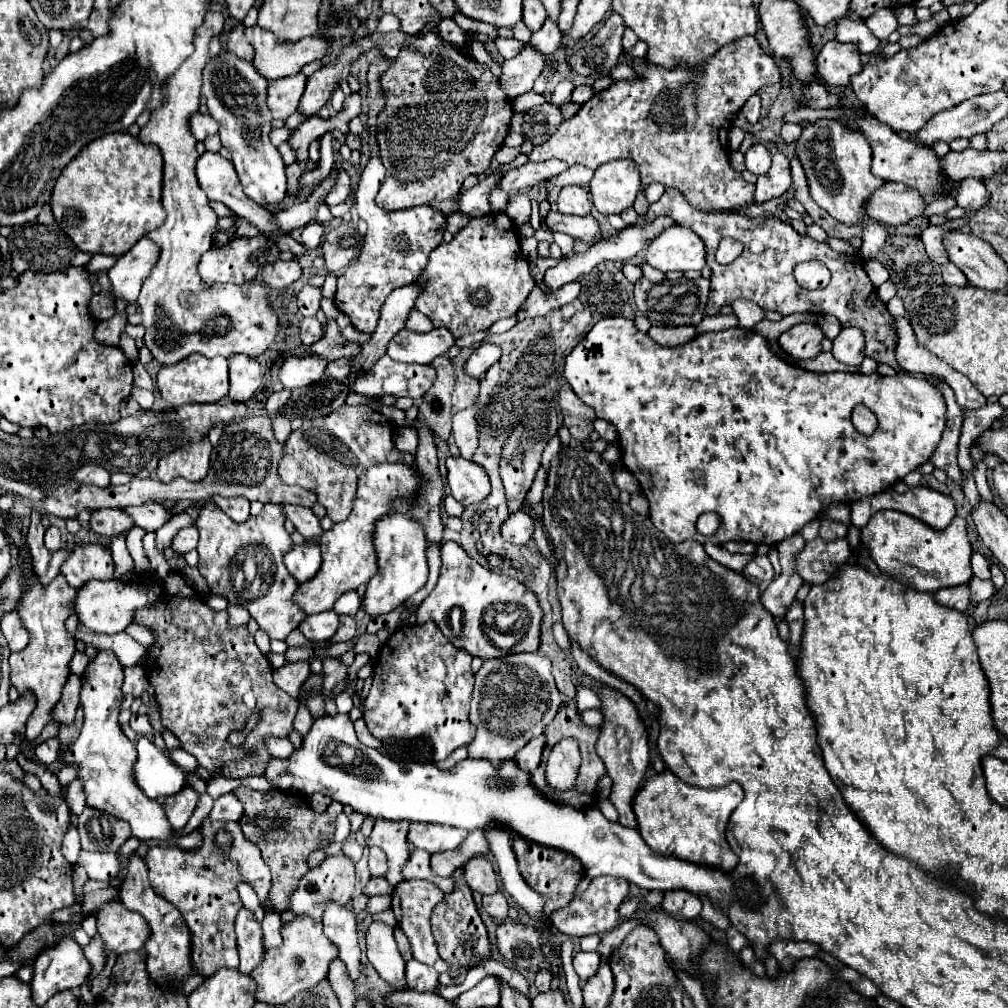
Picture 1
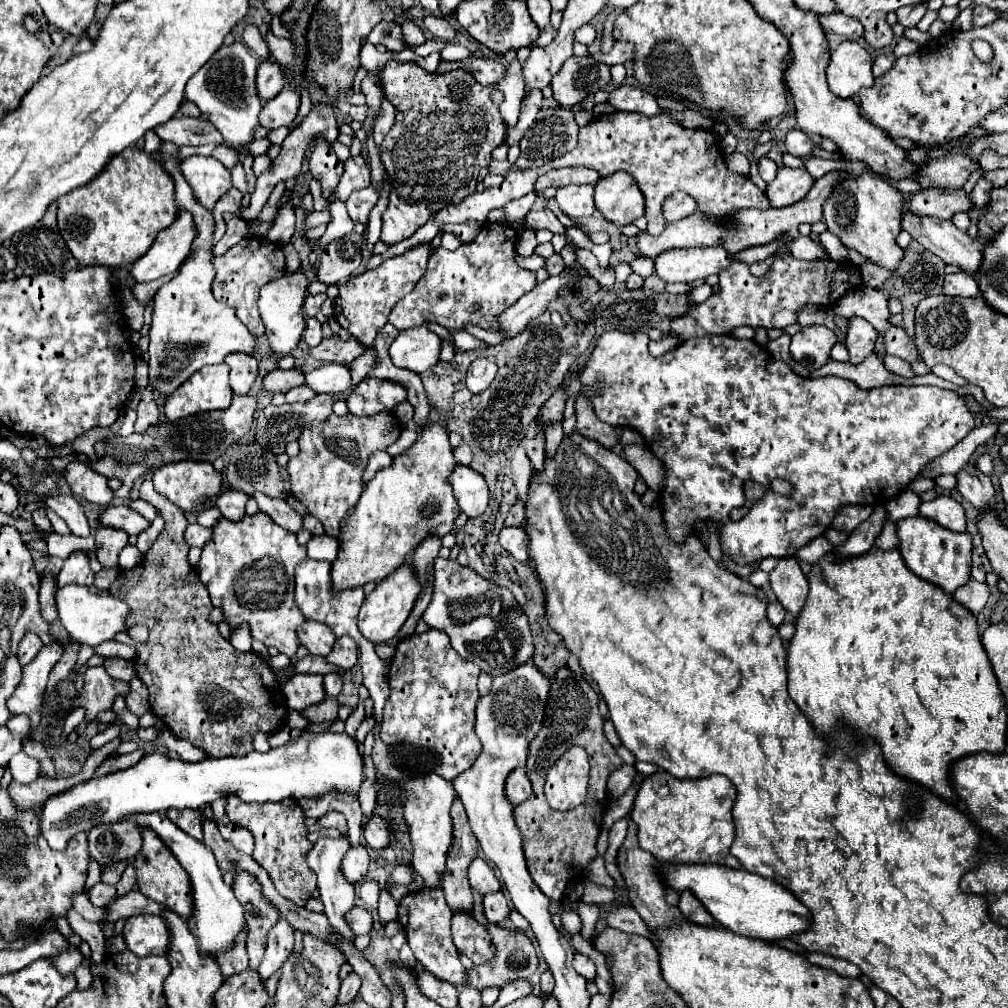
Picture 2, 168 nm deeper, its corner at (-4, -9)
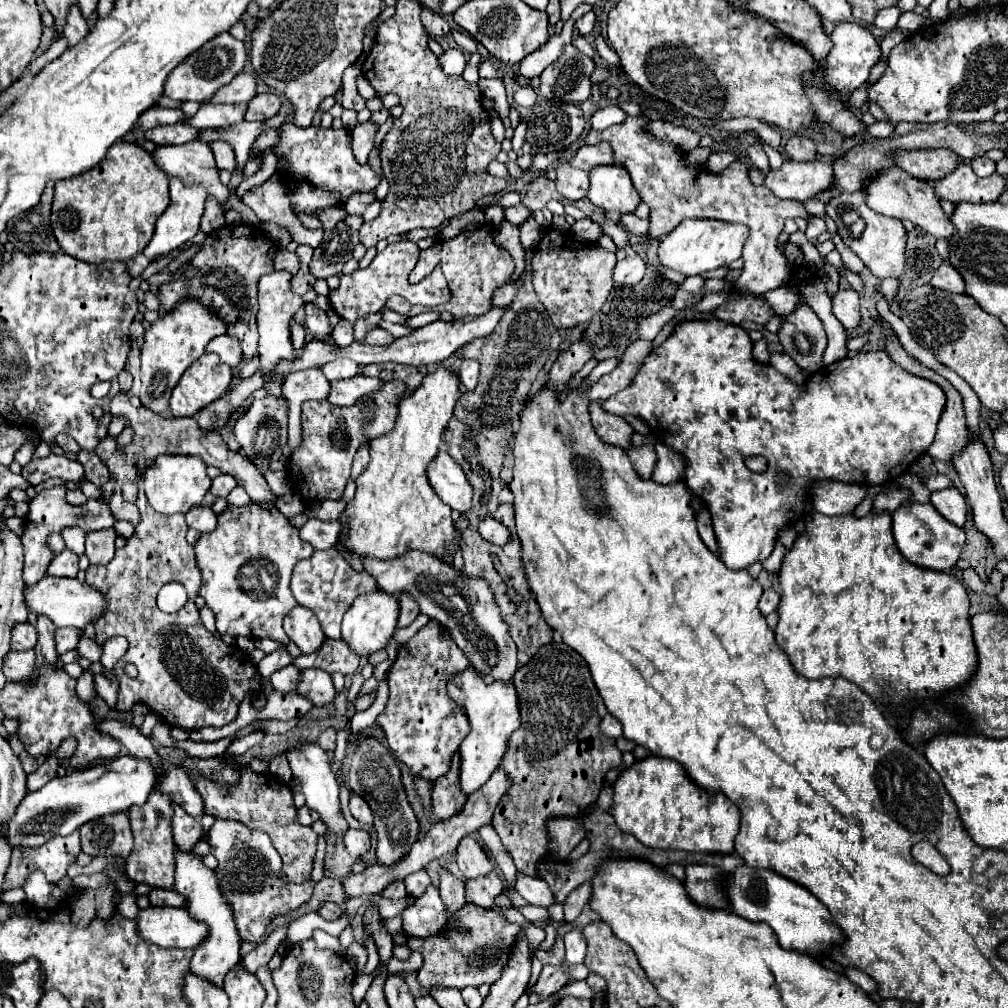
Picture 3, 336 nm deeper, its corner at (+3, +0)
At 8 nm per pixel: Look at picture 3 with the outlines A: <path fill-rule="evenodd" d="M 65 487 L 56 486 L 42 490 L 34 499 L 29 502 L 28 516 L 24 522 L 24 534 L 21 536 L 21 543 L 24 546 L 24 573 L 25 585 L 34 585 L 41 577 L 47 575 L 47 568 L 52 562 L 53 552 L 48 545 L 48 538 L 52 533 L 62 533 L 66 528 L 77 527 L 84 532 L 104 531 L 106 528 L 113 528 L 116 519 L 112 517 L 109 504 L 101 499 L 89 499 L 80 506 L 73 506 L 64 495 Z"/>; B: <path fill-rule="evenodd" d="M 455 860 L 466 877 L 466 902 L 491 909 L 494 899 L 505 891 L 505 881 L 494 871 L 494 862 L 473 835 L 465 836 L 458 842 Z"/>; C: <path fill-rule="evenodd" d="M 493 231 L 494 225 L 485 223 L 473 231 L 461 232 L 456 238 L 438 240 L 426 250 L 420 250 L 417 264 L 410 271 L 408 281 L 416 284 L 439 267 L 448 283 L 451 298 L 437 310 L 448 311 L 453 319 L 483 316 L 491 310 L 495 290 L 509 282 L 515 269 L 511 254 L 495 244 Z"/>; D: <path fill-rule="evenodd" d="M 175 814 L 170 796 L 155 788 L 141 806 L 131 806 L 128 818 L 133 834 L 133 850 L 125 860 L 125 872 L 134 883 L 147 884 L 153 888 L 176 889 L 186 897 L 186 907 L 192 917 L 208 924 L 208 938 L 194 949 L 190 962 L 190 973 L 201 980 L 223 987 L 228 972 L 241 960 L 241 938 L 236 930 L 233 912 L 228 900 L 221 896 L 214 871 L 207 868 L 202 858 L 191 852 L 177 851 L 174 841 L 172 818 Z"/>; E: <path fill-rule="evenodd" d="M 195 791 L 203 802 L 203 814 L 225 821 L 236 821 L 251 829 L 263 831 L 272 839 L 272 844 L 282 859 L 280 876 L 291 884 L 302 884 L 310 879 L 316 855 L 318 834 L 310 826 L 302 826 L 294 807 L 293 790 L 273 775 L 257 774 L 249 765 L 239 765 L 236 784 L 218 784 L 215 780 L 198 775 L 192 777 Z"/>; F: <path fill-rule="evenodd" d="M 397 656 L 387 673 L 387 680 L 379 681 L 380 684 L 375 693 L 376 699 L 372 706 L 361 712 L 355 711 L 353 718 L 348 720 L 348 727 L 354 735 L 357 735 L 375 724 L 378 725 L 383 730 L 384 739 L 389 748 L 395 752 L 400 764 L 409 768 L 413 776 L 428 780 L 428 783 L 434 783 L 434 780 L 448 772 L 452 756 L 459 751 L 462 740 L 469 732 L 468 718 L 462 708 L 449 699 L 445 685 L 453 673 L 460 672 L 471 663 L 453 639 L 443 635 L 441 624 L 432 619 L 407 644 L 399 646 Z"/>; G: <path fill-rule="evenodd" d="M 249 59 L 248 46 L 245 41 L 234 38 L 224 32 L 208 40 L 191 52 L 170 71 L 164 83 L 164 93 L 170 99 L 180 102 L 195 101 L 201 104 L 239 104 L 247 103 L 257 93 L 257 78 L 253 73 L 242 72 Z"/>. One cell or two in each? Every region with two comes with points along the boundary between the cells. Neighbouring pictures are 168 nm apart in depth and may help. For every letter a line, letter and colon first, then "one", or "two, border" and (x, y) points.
A: one
B: two, border (493, 870), (479, 875), (466, 879)
C: one
D: two, border (176, 850), (174, 852), (173, 888)
E: one
F: two, border (387, 680), (388, 699), (384, 709), (377, 716), (376, 723)
G: two, border (241, 71), (228, 83), (221, 85), (202, 103)

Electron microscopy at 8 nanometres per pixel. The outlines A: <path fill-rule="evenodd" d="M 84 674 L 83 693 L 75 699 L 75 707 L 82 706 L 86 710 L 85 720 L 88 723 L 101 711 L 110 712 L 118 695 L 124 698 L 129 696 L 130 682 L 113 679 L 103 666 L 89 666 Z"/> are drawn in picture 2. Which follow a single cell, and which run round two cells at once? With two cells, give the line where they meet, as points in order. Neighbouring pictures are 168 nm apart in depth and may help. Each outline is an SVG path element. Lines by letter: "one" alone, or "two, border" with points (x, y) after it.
A: one

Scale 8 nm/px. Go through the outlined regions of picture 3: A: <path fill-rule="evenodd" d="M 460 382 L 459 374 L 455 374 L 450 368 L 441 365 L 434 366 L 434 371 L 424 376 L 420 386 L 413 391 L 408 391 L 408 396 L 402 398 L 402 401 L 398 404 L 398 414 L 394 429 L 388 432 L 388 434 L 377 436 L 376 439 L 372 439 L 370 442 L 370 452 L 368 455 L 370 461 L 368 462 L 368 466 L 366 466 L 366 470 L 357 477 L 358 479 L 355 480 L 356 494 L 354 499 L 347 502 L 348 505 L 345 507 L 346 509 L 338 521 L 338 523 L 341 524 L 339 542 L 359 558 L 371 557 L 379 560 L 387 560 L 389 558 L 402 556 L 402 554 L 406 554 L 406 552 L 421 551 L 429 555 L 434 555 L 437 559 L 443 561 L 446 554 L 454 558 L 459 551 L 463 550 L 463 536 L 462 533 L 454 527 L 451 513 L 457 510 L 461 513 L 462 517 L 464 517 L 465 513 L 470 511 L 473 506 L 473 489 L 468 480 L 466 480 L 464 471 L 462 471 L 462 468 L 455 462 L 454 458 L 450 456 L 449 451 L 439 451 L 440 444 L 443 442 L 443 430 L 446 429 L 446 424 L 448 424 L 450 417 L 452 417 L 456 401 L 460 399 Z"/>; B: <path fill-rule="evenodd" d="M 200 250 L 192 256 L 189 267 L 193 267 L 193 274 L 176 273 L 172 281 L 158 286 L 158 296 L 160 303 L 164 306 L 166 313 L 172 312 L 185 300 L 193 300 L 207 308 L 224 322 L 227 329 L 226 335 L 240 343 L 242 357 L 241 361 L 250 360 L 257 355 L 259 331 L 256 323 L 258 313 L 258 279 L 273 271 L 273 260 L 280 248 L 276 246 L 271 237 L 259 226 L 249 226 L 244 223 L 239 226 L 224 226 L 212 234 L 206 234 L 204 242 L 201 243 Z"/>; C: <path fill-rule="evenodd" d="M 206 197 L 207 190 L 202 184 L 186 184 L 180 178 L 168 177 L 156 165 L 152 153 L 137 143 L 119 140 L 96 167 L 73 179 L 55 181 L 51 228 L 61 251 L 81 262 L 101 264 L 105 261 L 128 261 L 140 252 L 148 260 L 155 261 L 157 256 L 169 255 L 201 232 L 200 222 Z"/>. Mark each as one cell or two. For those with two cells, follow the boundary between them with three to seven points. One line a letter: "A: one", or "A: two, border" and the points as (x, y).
A: two, border (439, 451), (427, 464), (425, 474), (435, 493), (452, 510)
B: one
C: two, border (169, 177), (169, 203), (157, 217), (153, 233), (143, 251)

